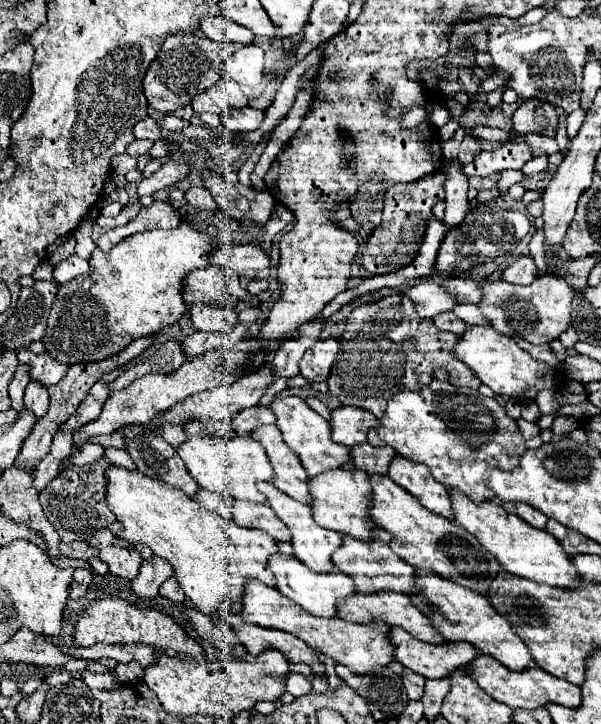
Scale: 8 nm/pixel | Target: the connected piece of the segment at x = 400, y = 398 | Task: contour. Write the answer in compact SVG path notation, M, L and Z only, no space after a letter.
M448 382L442 384L442 390L436 392L430 386L420 392L404 390L402 394L396 394L390 398L388 408L382 418L382 426L378 430L370 430L368 442L372 446L392 446L400 456L426 464L432 470L432 476L436 482L450 488L462 490L472 502L486 502L494 500L496 494L488 488L490 472L494 468L498 470L514 470L518 466L520 456L526 452L524 438L516 426L516 420L512 420L504 406L500 406L494 398L482 396L478 390L472 388L456 388Z

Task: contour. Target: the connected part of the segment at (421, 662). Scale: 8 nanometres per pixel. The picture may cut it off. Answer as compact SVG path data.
M392 628L390 640L396 646L394 656L398 662L402 662L406 668L420 676L434 680L450 676L458 668L468 666L478 656L478 650L466 642L434 646L412 638L412 634L406 634L406 630L398 628Z

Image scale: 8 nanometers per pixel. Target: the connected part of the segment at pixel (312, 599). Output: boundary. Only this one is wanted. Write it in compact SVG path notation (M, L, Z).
M274 554L274 558L270 558L270 568L272 568L276 582L278 582L276 588L286 598L290 598L300 608L304 608L306 612L310 612L312 616L318 616L318 618L336 618L338 616L338 604L342 600L346 600L348 596L356 594L354 580L350 576L346 576L342 572L316 574L308 566L302 566L302 562L298 562L296 558L288 558L284 554Z

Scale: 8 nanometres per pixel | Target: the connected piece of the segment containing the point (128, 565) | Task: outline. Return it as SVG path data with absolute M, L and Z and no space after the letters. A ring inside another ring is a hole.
M106 528L99 530L91 540L99 550L98 558L102 562L108 564L110 572L126 578L126 580L134 580L138 574L138 568L142 564L142 558L136 550L128 550L113 544L113 535Z

